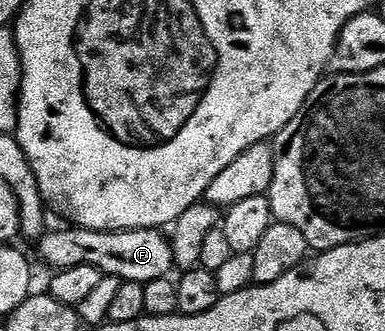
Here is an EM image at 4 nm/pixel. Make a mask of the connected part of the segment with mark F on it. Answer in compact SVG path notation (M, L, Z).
M65 226L62 232L53 232L53 230L46 231L45 235L39 241L41 247L41 260L49 267L49 270L60 270L62 268L70 268L71 266L95 266L102 274L106 276L117 276L122 282L130 280L131 282L139 282L146 284L152 280L164 280L170 275L169 271L174 271L175 265L173 262L173 246L170 237L164 231L155 228L129 228L125 232L96 232L90 228L78 228L76 226Z

